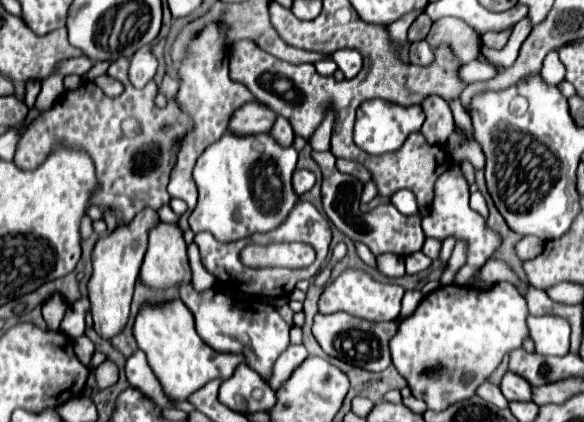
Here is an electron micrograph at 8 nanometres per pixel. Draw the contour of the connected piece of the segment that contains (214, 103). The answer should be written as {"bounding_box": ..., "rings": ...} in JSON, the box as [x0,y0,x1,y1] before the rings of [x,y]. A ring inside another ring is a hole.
{"bounding_box":[167,24,255,210],"rings":[[[209,24],[203,34],[199,34],[189,50],[189,58],[179,66],[179,78],[181,78],[181,88],[177,92],[177,100],[179,104],[183,106],[185,112],[189,112],[195,120],[195,130],[193,132],[187,132],[185,136],[185,142],[183,142],[183,148],[177,156],[177,164],[171,172],[171,180],[169,180],[169,186],[167,186],[167,192],[171,194],[171,198],[181,198],[187,202],[189,210],[195,208],[197,204],[197,188],[195,188],[195,182],[191,178],[191,170],[195,166],[195,158],[199,158],[203,154],[203,150],[217,142],[225,130],[229,128],[229,122],[231,122],[231,116],[238,108],[240,108],[245,102],[249,100],[255,100],[251,92],[229,78],[229,60],[227,60],[227,48],[223,48],[223,28],[217,26],[217,24]]]}

